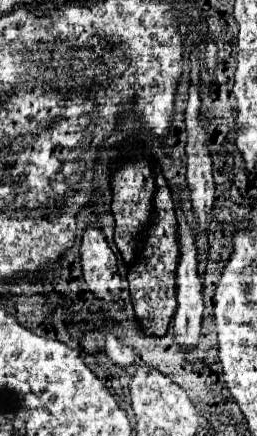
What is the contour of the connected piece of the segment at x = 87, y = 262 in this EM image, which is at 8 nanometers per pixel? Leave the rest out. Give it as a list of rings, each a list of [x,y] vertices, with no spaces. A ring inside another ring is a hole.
[[[85,227],[81,239],[81,267],[89,289],[105,301],[117,301],[121,279],[117,275],[117,259],[105,241],[101,227]]]

